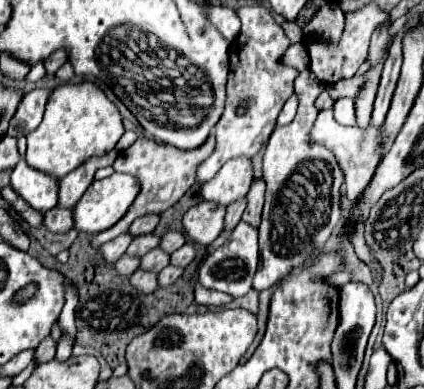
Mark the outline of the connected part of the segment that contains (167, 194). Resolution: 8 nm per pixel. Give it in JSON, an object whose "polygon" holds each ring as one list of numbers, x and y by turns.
{"polygon":[[209,135,207,141,201,147,197,147,197,149,177,149,177,147,173,147,169,143,157,143,153,139,139,137,131,147,121,151,112,167,115,172,129,173,129,175,137,177,139,185,141,185,141,191,135,197,133,205,127,209,127,215,123,215,123,219,119,219,119,223,115,223,111,229,91,237,91,247,99,249,99,245,119,237,121,233,127,233,129,225,137,217,151,215,151,213,159,215,165,209,169,209,171,205,175,205,183,197,183,193,195,183,195,169,197,169,197,165,201,161,205,161,213,153,213,149,215,149,215,137]]}

